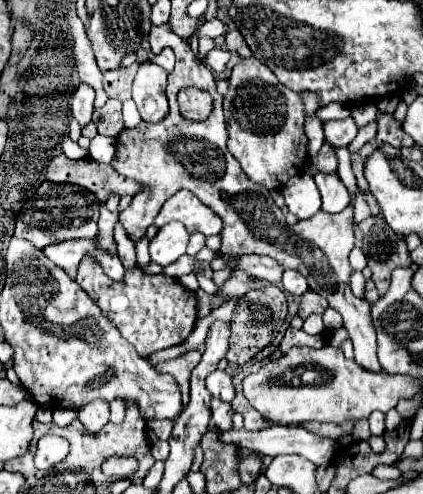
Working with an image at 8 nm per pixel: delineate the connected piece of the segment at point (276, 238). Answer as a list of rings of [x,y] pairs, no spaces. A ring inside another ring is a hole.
[[[166,24],[152,26],[148,34],[151,51],[158,55],[161,48],[169,46],[176,54],[176,66],[168,76],[168,100],[170,114],[158,124],[140,122],[136,128],[130,128],[118,136],[116,142],[116,162],[112,164],[122,176],[132,178],[142,184],[142,190],[132,198],[130,206],[120,212],[120,222],[126,228],[126,234],[142,238],[146,228],[154,222],[158,210],[180,188],[192,190],[208,208],[212,208],[222,220],[222,252],[224,254],[266,254],[278,260],[282,268],[294,268],[306,278],[310,276],[310,290],[324,296],[330,308],[338,310],[344,318],[344,328],[350,334],[354,344],[354,360],[370,370],[382,372],[382,366],[376,358],[376,328],[370,316],[370,304],[358,300],[350,290],[350,262],[348,254],[354,248],[354,230],[352,230],[352,208],[344,208],[338,214],[318,212],[308,220],[298,220],[296,226],[288,226],[282,210],[274,204],[270,192],[246,178],[238,160],[230,156],[226,148],[228,130],[222,114],[222,96],[216,92],[214,74],[200,62],[188,42],[178,38]],[[196,86],[208,90],[212,96],[212,112],[206,120],[188,120],[180,116],[178,102],[174,100],[182,88]]]

